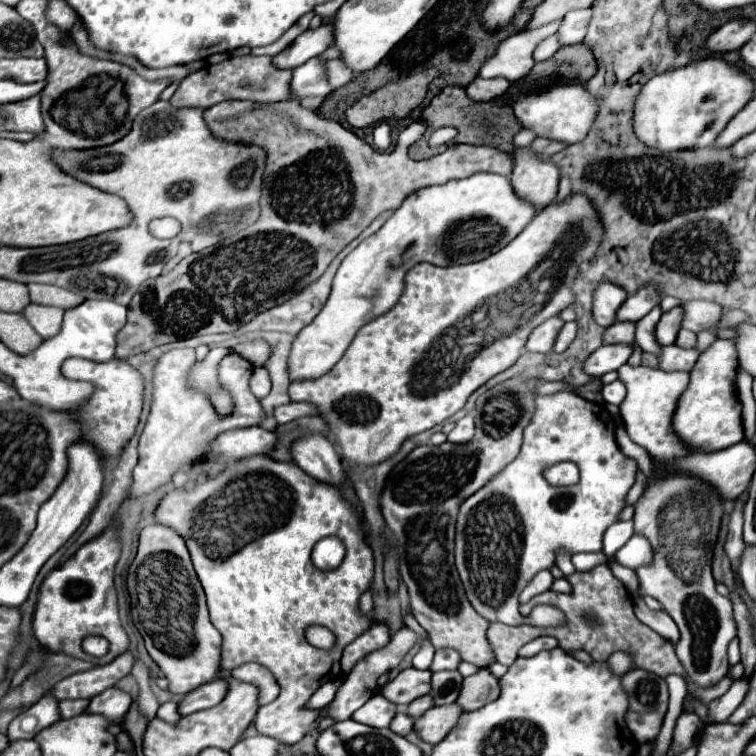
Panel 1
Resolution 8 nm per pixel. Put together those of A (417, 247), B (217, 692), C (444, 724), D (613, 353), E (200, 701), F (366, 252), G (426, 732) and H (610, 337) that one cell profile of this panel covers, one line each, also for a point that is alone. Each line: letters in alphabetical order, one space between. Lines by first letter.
A F
B E
C G
D
H

